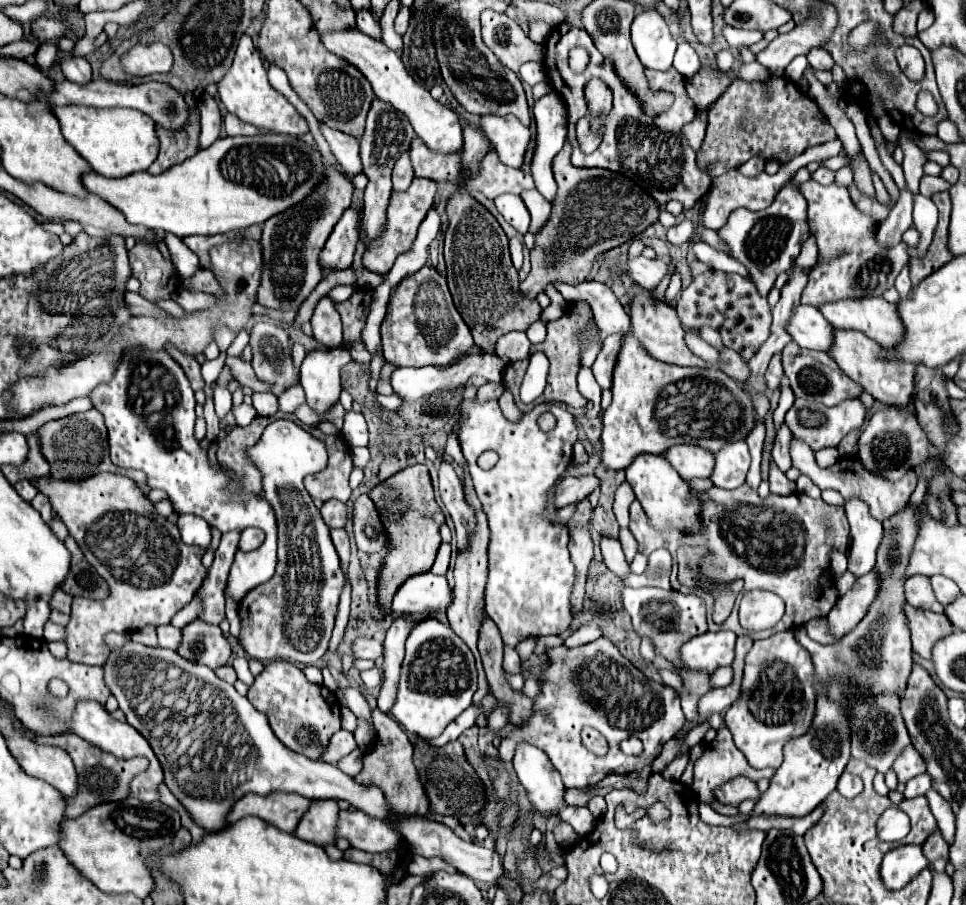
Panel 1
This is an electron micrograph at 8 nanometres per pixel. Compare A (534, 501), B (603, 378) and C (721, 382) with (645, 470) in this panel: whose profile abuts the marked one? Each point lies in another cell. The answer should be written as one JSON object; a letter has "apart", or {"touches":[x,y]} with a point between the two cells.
{"A":"apart","B":"apart","C":{"touches":[643,453]}}

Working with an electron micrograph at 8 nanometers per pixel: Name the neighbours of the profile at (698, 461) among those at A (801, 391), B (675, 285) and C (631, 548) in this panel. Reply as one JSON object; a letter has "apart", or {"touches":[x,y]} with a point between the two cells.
{"A":"apart","B":"apart","C":"apart"}

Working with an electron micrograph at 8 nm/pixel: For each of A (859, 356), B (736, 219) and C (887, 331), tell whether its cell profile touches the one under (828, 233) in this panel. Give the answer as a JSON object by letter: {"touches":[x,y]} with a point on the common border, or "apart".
{"A":"apart","B":{"touches":[809,226]},"C":{"touches":[850,298]}}

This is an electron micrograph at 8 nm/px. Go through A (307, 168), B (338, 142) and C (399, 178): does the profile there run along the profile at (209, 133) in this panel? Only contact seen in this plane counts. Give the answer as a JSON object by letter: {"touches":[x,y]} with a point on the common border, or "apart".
{"A":{"touches":[209,146]},"B":"apart","C":"apart"}

